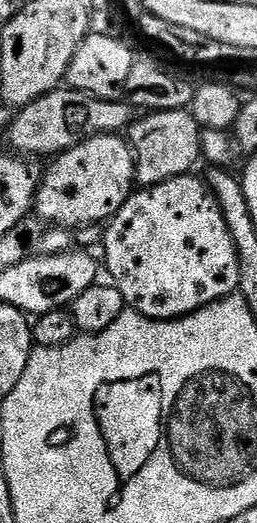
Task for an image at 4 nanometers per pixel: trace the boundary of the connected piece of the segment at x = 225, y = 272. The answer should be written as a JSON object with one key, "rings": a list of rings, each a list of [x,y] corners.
{"rings":[[[194,176],[172,178],[158,186],[146,186],[138,189],[136,192],[130,194],[129,199],[123,204],[123,208],[119,208],[119,212],[114,218],[109,219],[103,230],[103,247],[105,246],[105,262],[103,258],[103,266],[104,269],[105,266],[109,269],[110,276],[108,275],[108,277],[111,279],[112,285],[117,286],[119,292],[123,292],[123,300],[128,309],[139,312],[148,318],[168,320],[170,318],[182,318],[188,314],[193,314],[199,308],[203,308],[207,304],[236,295],[241,284],[237,245],[231,236],[231,232],[227,228],[227,220],[219,208],[217,197],[213,195],[212,190],[209,189],[208,181],[206,181],[204,177],[193,177]]]}

